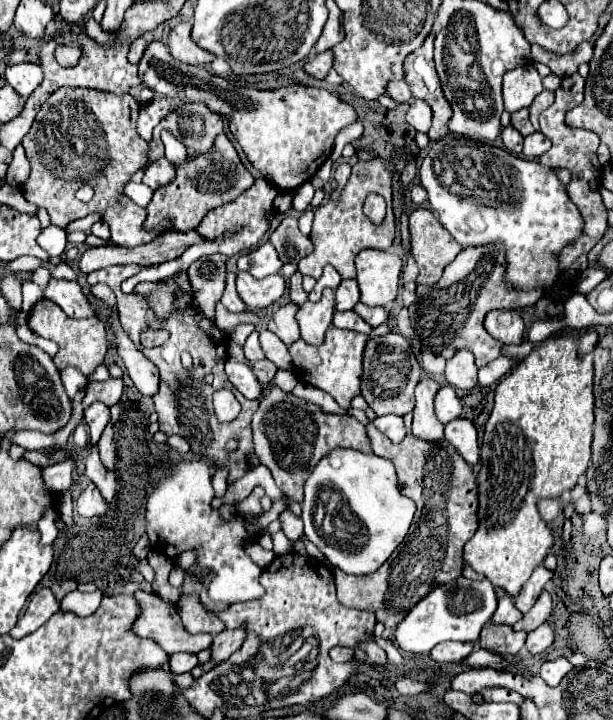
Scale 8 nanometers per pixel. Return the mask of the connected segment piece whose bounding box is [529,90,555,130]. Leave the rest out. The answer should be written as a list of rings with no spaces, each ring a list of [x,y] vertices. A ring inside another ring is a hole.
[[[543,90],[535,100],[533,100],[533,104],[531,104],[531,124],[535,126],[535,130],[539,128],[539,114],[545,110],[545,108],[549,108],[551,104],[553,104],[553,100],[555,100],[555,94],[551,92],[551,90]]]

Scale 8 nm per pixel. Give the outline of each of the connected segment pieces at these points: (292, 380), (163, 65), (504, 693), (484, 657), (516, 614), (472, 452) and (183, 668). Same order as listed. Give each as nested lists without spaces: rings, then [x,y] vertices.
[[[277,370],[273,384],[275,384],[275,386],[279,386],[281,390],[287,390],[287,392],[291,392],[291,390],[293,390],[293,386],[297,384],[297,378],[295,378],[295,374],[293,374],[293,372]]]
[[[151,42],[139,62],[139,78],[155,94],[183,102],[205,102],[211,110],[229,120],[229,130],[247,154],[255,170],[269,180],[279,192],[291,192],[309,182],[333,150],[335,134],[357,120],[351,104],[325,88],[315,86],[281,86],[275,90],[253,90],[233,84],[201,66],[189,66],[175,60],[167,46]]]
[[[483,688],[479,692],[479,696],[485,696],[485,700],[489,700],[489,702],[513,702],[513,704],[517,704],[523,700],[517,692],[511,692],[505,688]]]
[[[477,648],[467,660],[465,660],[467,666],[471,668],[485,668],[485,666],[491,666],[491,668],[513,668],[507,660],[503,660],[501,656],[497,654],[491,654],[489,650],[483,650],[483,648]]]
[[[495,588],[495,594],[497,594],[497,610],[491,616],[491,620],[495,624],[507,624],[507,626],[513,626],[517,620],[521,620],[523,614],[519,610],[515,610],[513,598],[509,594],[503,594],[503,590],[499,590],[499,588]]]
[[[457,418],[449,424],[445,424],[445,438],[459,450],[459,454],[475,466],[479,460],[479,442],[477,442],[477,430],[475,424],[467,418]]]
[[[173,654],[169,664],[171,664],[173,674],[183,674],[197,666],[197,656],[195,654]]]

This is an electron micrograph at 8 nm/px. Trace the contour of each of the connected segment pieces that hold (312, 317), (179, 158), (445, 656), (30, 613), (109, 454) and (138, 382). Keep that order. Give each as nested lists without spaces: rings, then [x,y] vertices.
[[[331,288],[323,290],[323,296],[319,302],[301,304],[297,314],[295,314],[295,320],[297,320],[299,330],[301,330],[301,338],[307,344],[319,346],[325,338],[327,328],[331,326],[333,312],[335,312],[335,292]]]
[[[163,130],[163,132],[161,132],[161,142],[163,142],[163,146],[165,146],[165,158],[167,158],[169,162],[179,164],[179,162],[185,162],[185,160],[187,160],[187,150],[185,150],[185,146],[183,146],[179,140],[175,140],[171,132]]]
[[[443,642],[431,650],[431,658],[435,662],[461,662],[473,652],[471,642]]]
[[[49,588],[39,590],[39,592],[31,598],[31,602],[29,602],[25,614],[19,618],[17,626],[9,632],[9,636],[11,636],[11,638],[23,638],[23,636],[35,632],[35,630],[37,630],[39,626],[43,626],[43,624],[51,618],[51,614],[55,614],[57,610],[59,610],[59,602],[57,602],[55,596],[51,594],[51,590],[49,590]]]
[[[111,420],[107,422],[103,434],[101,434],[101,440],[99,440],[99,454],[101,454],[101,460],[107,468],[113,468],[115,466],[115,440],[113,440],[113,424]]]
[[[117,314],[109,316],[109,324],[113,328],[113,336],[115,336],[115,344],[117,344],[117,354],[123,360],[125,370],[127,370],[129,378],[133,380],[135,388],[143,396],[155,394],[155,390],[159,388],[159,370],[155,370],[155,364],[151,360],[147,360],[135,348],[135,344],[129,340],[125,330],[121,328],[121,322],[119,322]]]

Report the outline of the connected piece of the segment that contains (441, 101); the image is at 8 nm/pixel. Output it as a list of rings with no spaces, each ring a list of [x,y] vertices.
[[[431,34],[419,50],[415,50],[407,56],[405,80],[411,82],[413,96],[425,100],[431,106],[433,122],[431,122],[431,130],[427,132],[427,136],[431,140],[439,140],[449,134],[447,120],[451,118],[451,106],[447,106],[447,100],[443,98],[443,92],[439,86],[439,78],[435,74],[433,40],[435,40],[435,36]]]

